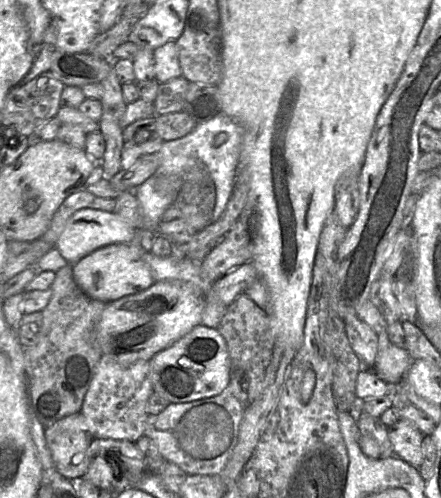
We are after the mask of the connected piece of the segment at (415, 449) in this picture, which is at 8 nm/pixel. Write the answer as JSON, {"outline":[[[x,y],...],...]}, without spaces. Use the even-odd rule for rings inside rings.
{"outline":[[[406,419],[397,420],[387,432],[394,455],[418,469],[422,463],[424,434]]]}

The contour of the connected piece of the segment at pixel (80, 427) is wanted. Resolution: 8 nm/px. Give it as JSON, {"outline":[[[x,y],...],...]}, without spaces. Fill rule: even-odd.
{"outline":[[[80,412],[45,428],[45,439],[54,469],[61,476],[72,481],[85,474],[91,462],[90,446],[95,437]]]}

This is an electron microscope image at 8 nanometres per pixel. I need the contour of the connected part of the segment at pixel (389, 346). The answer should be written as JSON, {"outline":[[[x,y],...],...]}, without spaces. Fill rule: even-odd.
{"outline":[[[378,334],[378,348],[373,370],[387,384],[397,384],[407,374],[412,360],[404,348],[399,348],[387,338]]]}

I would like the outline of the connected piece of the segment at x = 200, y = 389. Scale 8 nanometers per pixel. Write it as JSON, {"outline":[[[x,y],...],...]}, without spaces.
{"outline":[[[199,324],[150,360],[150,380],[156,394],[169,403],[186,403],[219,395],[228,387],[232,364],[217,329]]]}

